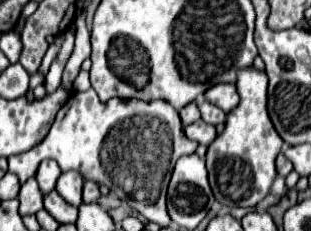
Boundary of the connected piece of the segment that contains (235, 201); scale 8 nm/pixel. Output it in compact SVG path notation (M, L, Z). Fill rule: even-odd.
M253 66L237 74L239 104L227 112L223 132L207 148L207 172L215 200L229 208L257 206L267 194L277 176L275 158L281 152L283 140L275 132L267 114L267 74Z

